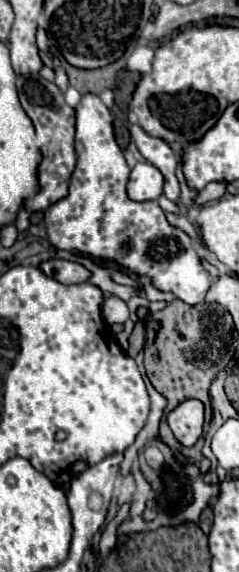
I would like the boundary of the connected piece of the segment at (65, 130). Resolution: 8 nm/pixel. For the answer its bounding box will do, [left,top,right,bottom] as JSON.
[17,76,75,212]

